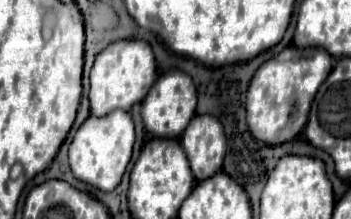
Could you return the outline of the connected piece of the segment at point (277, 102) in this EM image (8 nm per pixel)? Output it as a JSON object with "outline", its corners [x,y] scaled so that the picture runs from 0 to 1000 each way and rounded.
{"outline":[[[815,215],[798,251],[746,288],[701,434],[701,562],[724,635],[769,653],[769,671],[838,644],[866,598],[889,452],[946,324],[946,297],[952,279],[929,233],[900,224],[895,251],[860,251],[843,215]]]}

